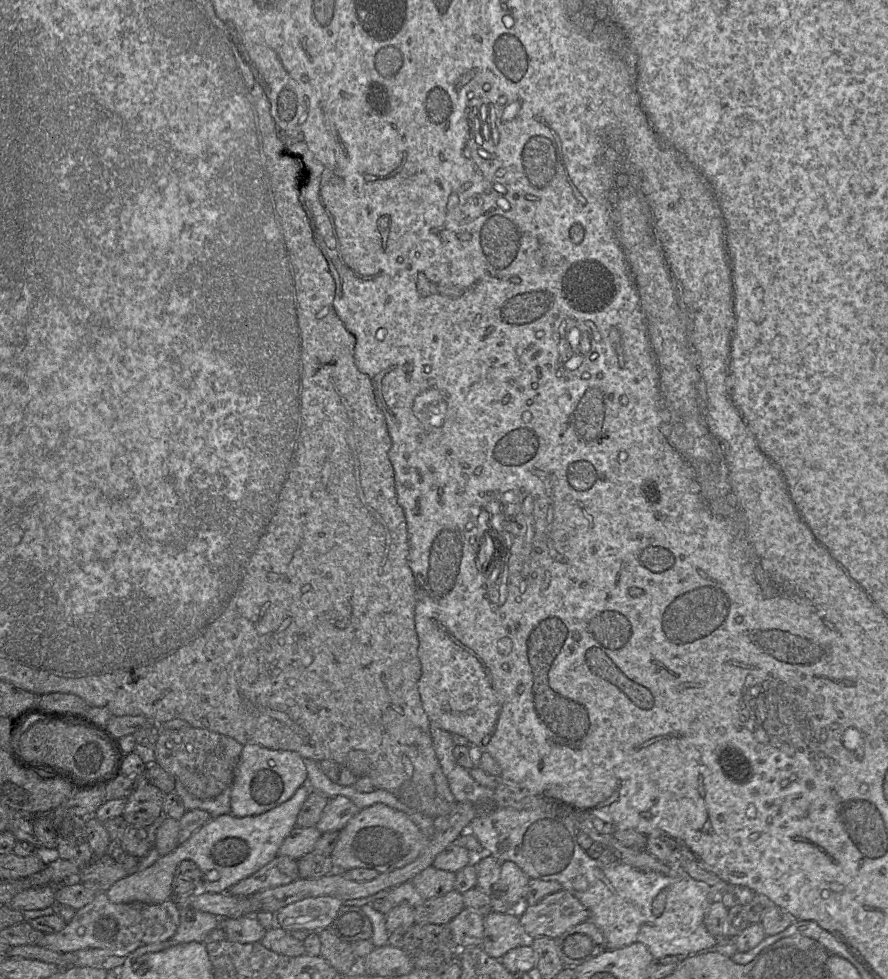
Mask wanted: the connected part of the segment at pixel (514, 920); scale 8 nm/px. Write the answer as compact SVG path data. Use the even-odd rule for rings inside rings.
M491 911L484 916L481 947L490 957L500 960L508 951L525 944L528 940L515 912Z

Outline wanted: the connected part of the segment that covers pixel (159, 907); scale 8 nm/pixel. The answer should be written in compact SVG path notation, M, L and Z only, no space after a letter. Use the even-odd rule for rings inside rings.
M98 892L89 904L75 911L73 919L61 931L45 934L37 944L61 953L101 948L127 957L138 947L170 939L179 925L180 911L173 898L160 904L113 903L106 896L106 892Z

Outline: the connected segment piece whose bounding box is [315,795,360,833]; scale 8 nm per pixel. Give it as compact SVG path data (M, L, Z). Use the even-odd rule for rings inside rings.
M335 796L329 799L315 826L320 833L340 831L359 811L360 809L349 798Z

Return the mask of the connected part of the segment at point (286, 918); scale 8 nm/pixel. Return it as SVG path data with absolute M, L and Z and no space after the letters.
M331 896L309 897L283 907L276 919L287 931L319 932L331 924L342 905L341 900Z

